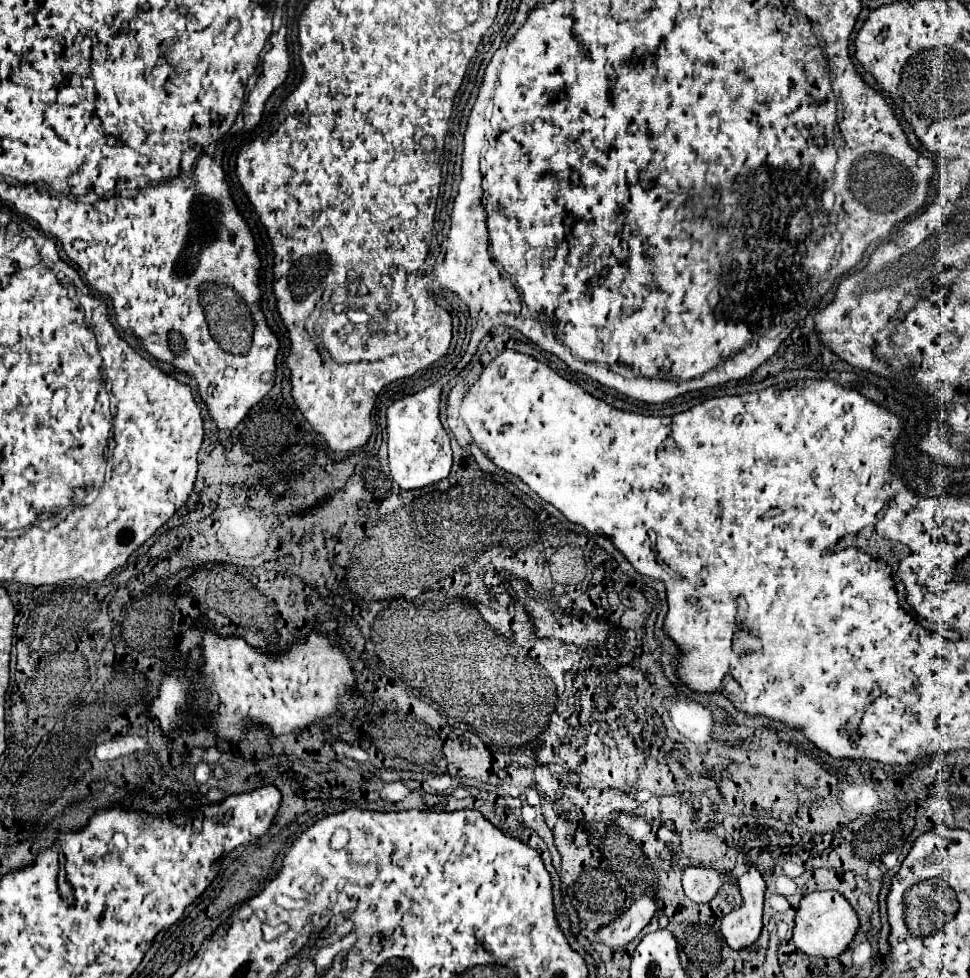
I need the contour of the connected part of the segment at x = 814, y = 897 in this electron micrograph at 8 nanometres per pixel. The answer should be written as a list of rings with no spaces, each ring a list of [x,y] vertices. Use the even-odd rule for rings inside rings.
[[[811,892],[811,894],[803,896],[799,902],[797,916],[795,916],[795,928],[793,928],[793,942],[801,952],[805,952],[809,956],[835,958],[849,946],[857,928],[859,928],[857,914],[841,894]]]

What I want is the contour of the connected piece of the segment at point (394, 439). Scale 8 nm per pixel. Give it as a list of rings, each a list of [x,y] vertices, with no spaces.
[[[449,376],[431,384],[429,388],[405,396],[387,408],[387,444],[389,444],[389,470],[391,478],[403,490],[423,488],[437,480],[443,480],[451,472],[451,444],[439,420],[439,400],[441,388],[447,384]]]

